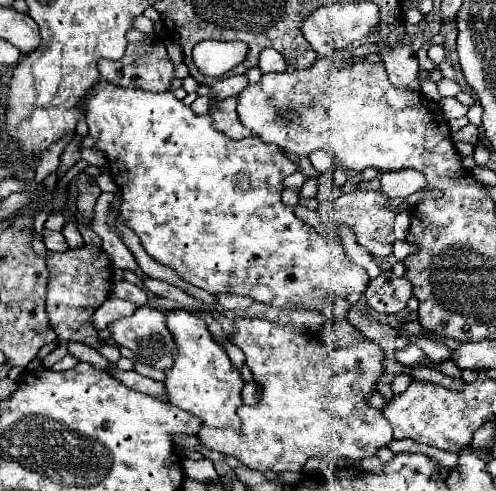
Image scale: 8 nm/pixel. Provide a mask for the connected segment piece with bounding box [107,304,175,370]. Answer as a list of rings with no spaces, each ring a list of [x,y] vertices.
[[[141,306],[137,308],[131,316],[125,316],[121,320],[115,320],[107,326],[107,330],[111,332],[111,338],[119,344],[125,346],[129,350],[133,350],[133,354],[137,354],[137,358],[157,370],[167,370],[167,366],[171,366],[171,358],[175,354],[175,344],[171,344],[171,334],[163,322],[165,314],[153,306]]]

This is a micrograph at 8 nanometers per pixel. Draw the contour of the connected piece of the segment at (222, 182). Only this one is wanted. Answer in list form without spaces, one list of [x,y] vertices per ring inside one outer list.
[[[99,80],[91,88],[87,98],[83,98],[81,108],[85,112],[89,136],[95,138],[95,148],[105,152],[111,176],[113,176],[115,184],[119,186],[119,190],[123,192],[123,220],[125,220],[125,224],[139,236],[145,252],[151,258],[155,258],[159,264],[173,268],[177,272],[177,276],[183,278],[185,282],[189,282],[197,288],[203,288],[211,294],[219,294],[219,292],[243,294],[243,296],[255,298],[257,302],[265,302],[265,304],[271,304],[277,308],[299,306],[299,308],[319,308],[319,310],[331,308],[331,304],[327,304],[329,294],[345,298],[349,292],[363,292],[367,288],[367,282],[369,282],[367,272],[347,258],[347,254],[343,250],[343,242],[339,238],[331,240],[325,234],[319,234],[315,228],[311,228],[305,222],[301,222],[299,218],[295,218],[291,206],[281,204],[281,190],[283,190],[281,182],[285,176],[293,174],[297,170],[297,166],[285,156],[283,150],[279,150],[279,146],[265,144],[265,142],[261,142],[259,136],[231,140],[227,134],[223,134],[221,130],[217,130],[213,126],[213,120],[209,114],[197,116],[189,106],[185,106],[181,100],[177,100],[173,96],[173,92],[155,94],[155,92],[143,92],[143,90],[135,90],[135,88],[119,88],[107,80]]]

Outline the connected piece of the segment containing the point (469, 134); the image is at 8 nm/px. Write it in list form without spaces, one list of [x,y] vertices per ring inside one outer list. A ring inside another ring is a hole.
[[[467,124],[465,128],[461,128],[459,132],[453,134],[453,140],[461,140],[461,142],[469,142],[469,144],[477,144],[479,142],[479,128],[475,124]]]

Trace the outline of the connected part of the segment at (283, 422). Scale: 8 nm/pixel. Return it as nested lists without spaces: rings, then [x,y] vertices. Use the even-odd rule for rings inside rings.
[[[233,318],[233,336],[229,338],[237,348],[243,350],[247,366],[253,372],[253,380],[261,390],[261,400],[255,406],[241,406],[237,410],[241,418],[241,430],[235,428],[211,428],[201,426],[197,438],[209,450],[217,450],[225,456],[241,460],[247,468],[259,472],[301,472],[309,458],[319,458],[329,464],[347,466],[349,462],[375,456],[379,448],[387,446],[391,436],[391,424],[381,410],[371,408],[369,394],[377,390],[377,382],[383,376],[383,348],[369,340],[361,338],[351,346],[327,344],[321,334],[303,332],[293,324],[279,326],[263,318]]]

